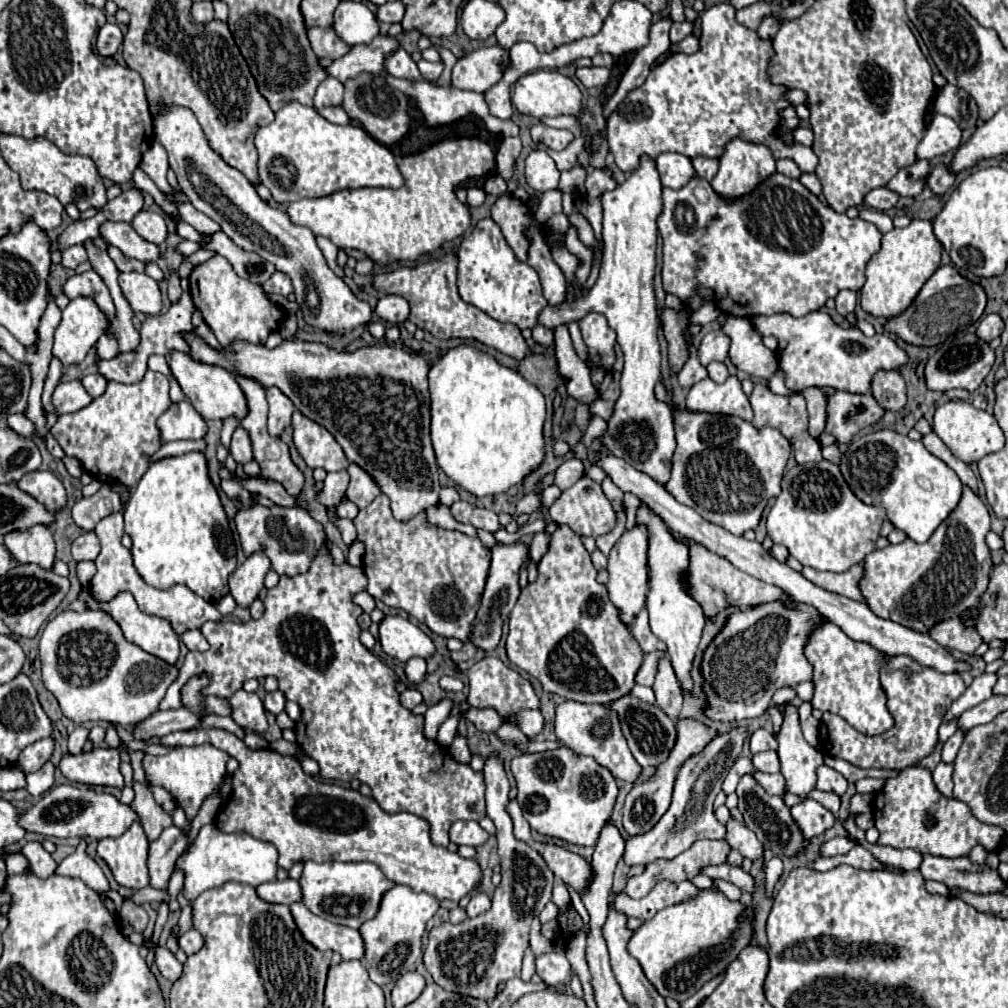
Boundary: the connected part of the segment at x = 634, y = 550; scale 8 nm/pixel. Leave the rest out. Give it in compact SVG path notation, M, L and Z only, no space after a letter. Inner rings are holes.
M634 526L630 532L624 532L622 538L616 542L608 556L608 574L610 580L606 584L612 604L620 612L620 620L632 626L632 620L640 614L646 606L646 592L648 592L648 564L646 564L646 550L648 550L648 534L644 526Z

